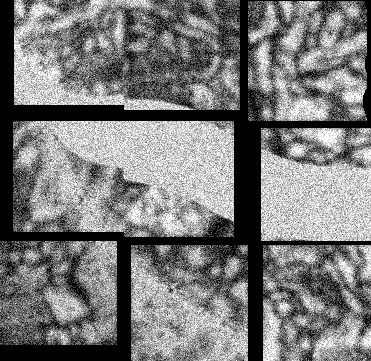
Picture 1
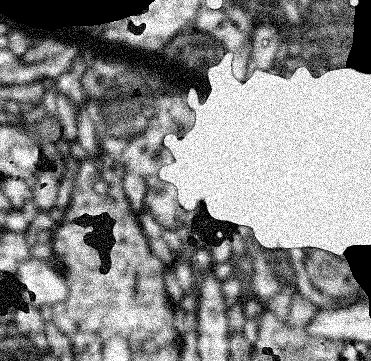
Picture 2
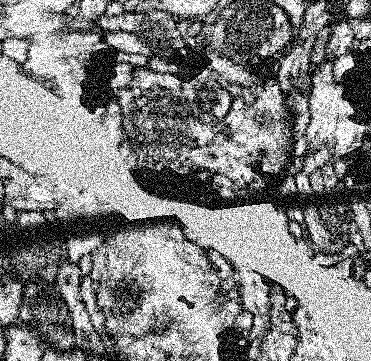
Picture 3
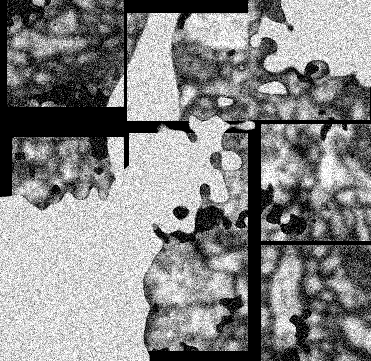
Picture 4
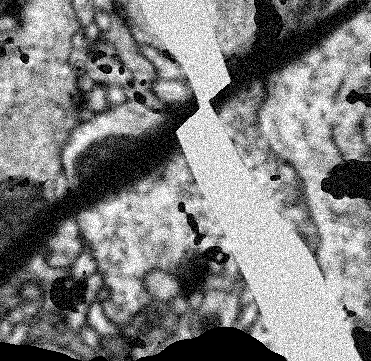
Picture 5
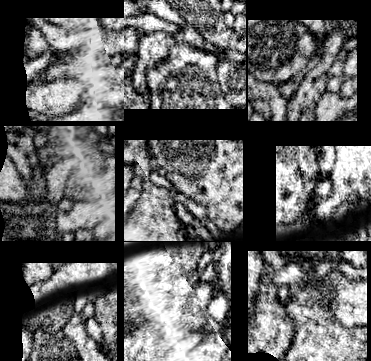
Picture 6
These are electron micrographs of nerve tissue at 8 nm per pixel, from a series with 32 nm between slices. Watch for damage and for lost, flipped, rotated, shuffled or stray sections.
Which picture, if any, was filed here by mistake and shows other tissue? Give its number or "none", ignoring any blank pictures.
5

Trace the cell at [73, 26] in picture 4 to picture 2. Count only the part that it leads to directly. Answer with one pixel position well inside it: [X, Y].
[18, 42]

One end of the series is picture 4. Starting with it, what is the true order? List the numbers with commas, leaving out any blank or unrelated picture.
4, 6, 3, 1, 2

